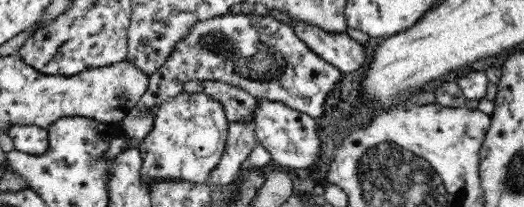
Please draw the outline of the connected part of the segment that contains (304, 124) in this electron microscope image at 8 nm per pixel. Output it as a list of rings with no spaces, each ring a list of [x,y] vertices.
[[[260,100],[258,110],[254,112],[251,124],[254,125],[257,143],[266,148],[272,159],[292,169],[310,168],[320,158],[322,142],[318,136],[316,119],[305,112],[298,112],[284,103]]]

